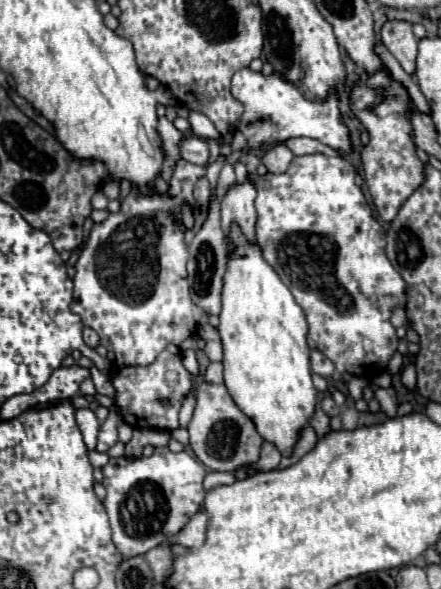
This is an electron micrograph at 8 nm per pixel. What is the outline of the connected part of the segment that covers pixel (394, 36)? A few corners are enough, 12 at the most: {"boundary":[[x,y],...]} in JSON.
{"boundary":[[385,22],[383,46],[407,74],[415,72],[417,38],[409,22]]}

